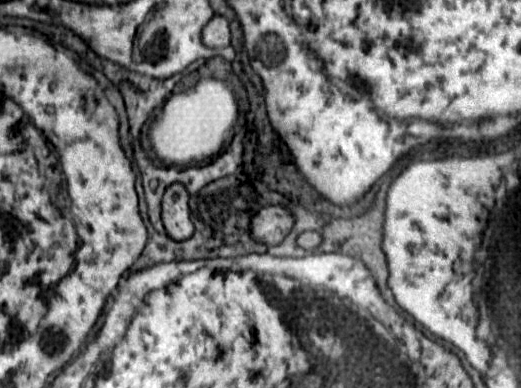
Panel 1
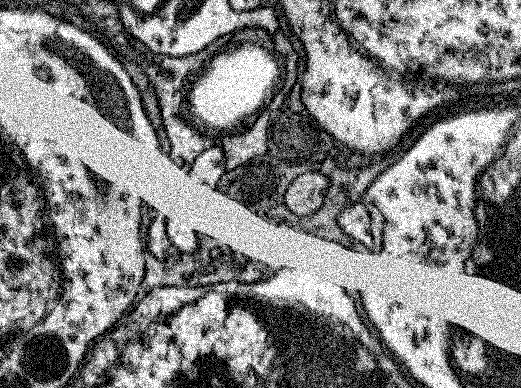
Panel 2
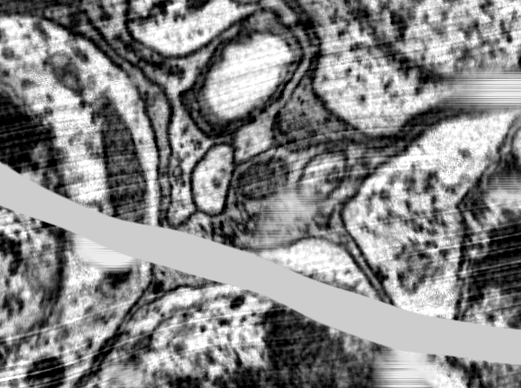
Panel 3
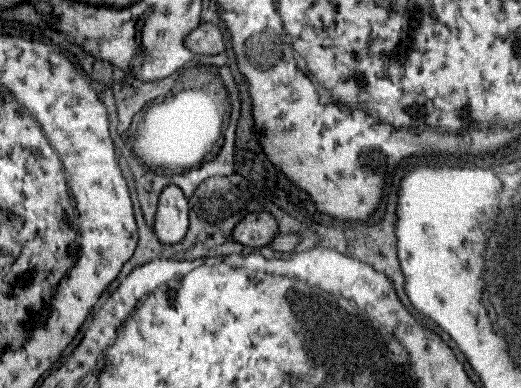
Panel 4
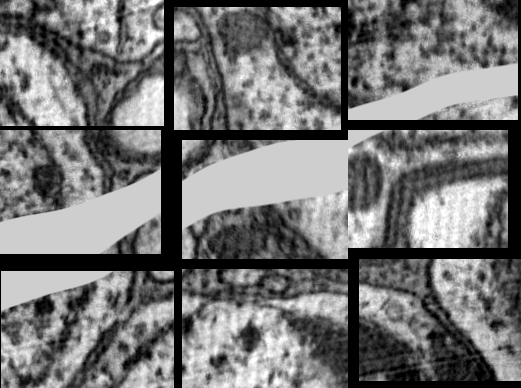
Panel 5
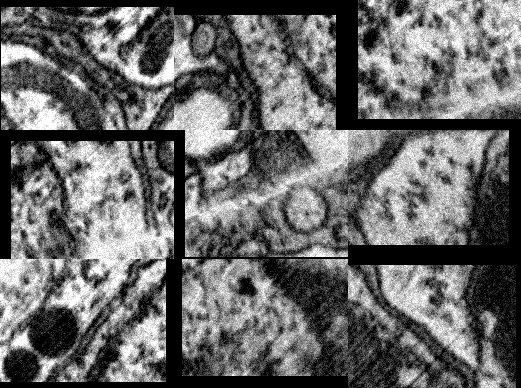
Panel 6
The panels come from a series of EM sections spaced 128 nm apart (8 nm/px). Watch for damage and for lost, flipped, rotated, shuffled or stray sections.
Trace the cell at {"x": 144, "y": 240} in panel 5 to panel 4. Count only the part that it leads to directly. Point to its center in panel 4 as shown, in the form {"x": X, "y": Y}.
{"x": 171, "y": 223}

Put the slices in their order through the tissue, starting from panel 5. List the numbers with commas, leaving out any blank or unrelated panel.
5, 4, 1, 6, 2, 3

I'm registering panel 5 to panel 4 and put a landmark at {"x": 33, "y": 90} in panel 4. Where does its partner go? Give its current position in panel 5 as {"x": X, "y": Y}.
{"x": 21, "y": 81}

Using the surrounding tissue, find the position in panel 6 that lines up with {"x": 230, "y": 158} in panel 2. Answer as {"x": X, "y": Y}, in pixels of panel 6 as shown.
{"x": 224, "y": 179}

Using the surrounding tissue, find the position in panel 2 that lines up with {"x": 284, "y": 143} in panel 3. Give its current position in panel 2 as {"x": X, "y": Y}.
{"x": 286, "y": 150}

